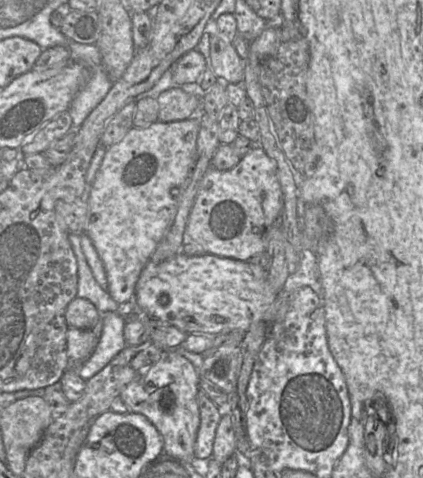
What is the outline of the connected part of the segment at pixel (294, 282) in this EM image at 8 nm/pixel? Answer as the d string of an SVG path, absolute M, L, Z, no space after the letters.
M303 244L299 265L294 272L289 274L283 291L289 292L289 299L291 299L291 295L302 287L310 287L322 297L316 254L313 250L305 250Z

